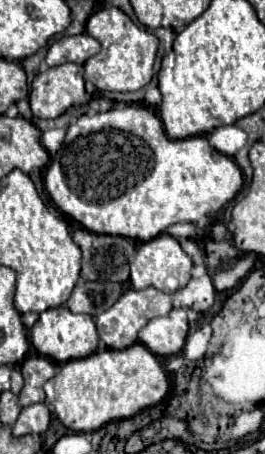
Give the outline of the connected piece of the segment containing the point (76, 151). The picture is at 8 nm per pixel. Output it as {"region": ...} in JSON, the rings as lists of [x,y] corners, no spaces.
{"region":[[[136,103],[110,109],[106,113],[82,115],[68,127],[62,151],[52,159],[44,183],[52,201],[62,213],[76,219],[88,231],[104,235],[122,235],[128,239],[150,241],[174,223],[196,223],[210,211],[220,211],[236,197],[242,187],[242,171],[232,157],[218,153],[204,135],[174,141],[166,137],[156,113]]]}

